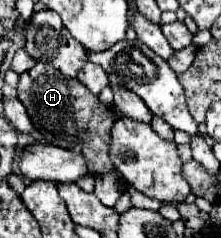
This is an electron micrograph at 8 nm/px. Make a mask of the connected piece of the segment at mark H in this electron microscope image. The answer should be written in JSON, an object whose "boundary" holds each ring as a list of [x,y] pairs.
{"boundary":[[[39,61],[33,69],[29,69],[27,73],[21,73],[17,83],[17,97],[25,105],[35,129],[43,133],[49,143],[83,153],[91,175],[105,173],[107,169],[119,175],[117,169],[111,165],[111,159],[107,153],[107,145],[111,141],[109,137],[111,125],[117,119],[111,115],[111,109],[99,103],[97,95],[93,95],[79,79],[63,77],[53,65]]]}

